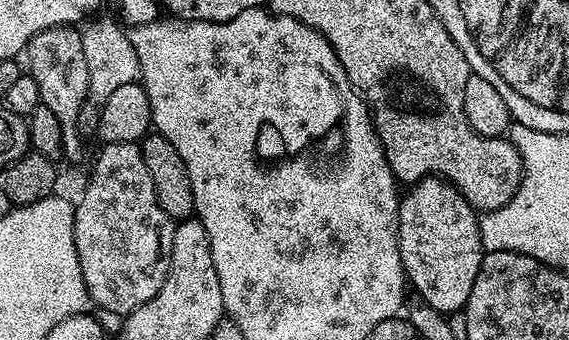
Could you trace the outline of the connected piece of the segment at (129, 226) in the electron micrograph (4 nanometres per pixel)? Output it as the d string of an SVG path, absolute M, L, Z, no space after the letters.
M136 141L105 143L100 147L101 154L85 185L85 197L76 198L73 207L75 251L79 255L79 267L83 271L83 283L89 292L90 302L109 313L128 315L159 295L171 263L171 239L175 222L167 215L167 211L163 211L163 207L159 207L155 183L151 183L151 171L147 171L140 144Z

